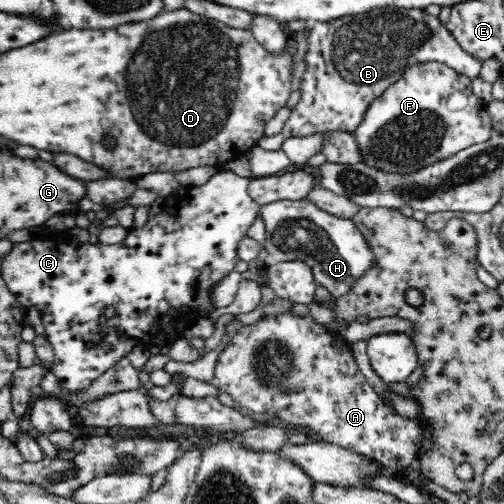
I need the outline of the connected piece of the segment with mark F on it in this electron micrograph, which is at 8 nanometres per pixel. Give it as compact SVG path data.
M432 61L408 67L397 82L368 106L352 136L360 151L360 163L382 173L405 175L422 170L433 162L453 157L469 146L486 142L492 133L492 126L487 104L474 94L471 78L448 65Z

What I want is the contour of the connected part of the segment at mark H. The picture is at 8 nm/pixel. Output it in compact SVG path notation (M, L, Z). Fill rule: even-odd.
M281 200L261 206L259 213L265 222L266 238L263 246L267 264L303 260L312 269L317 284L324 286L334 299L347 295L352 290L353 284L376 264L372 247L352 219L338 218L318 208L312 201Z

